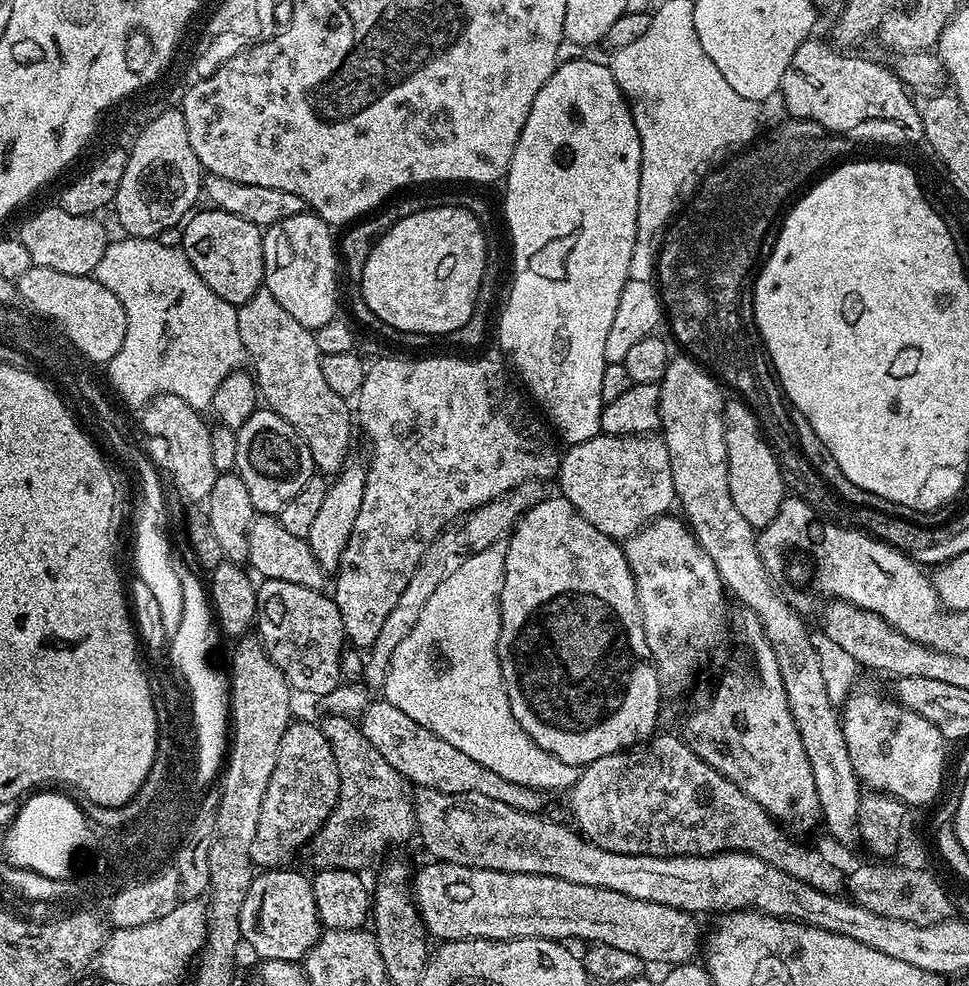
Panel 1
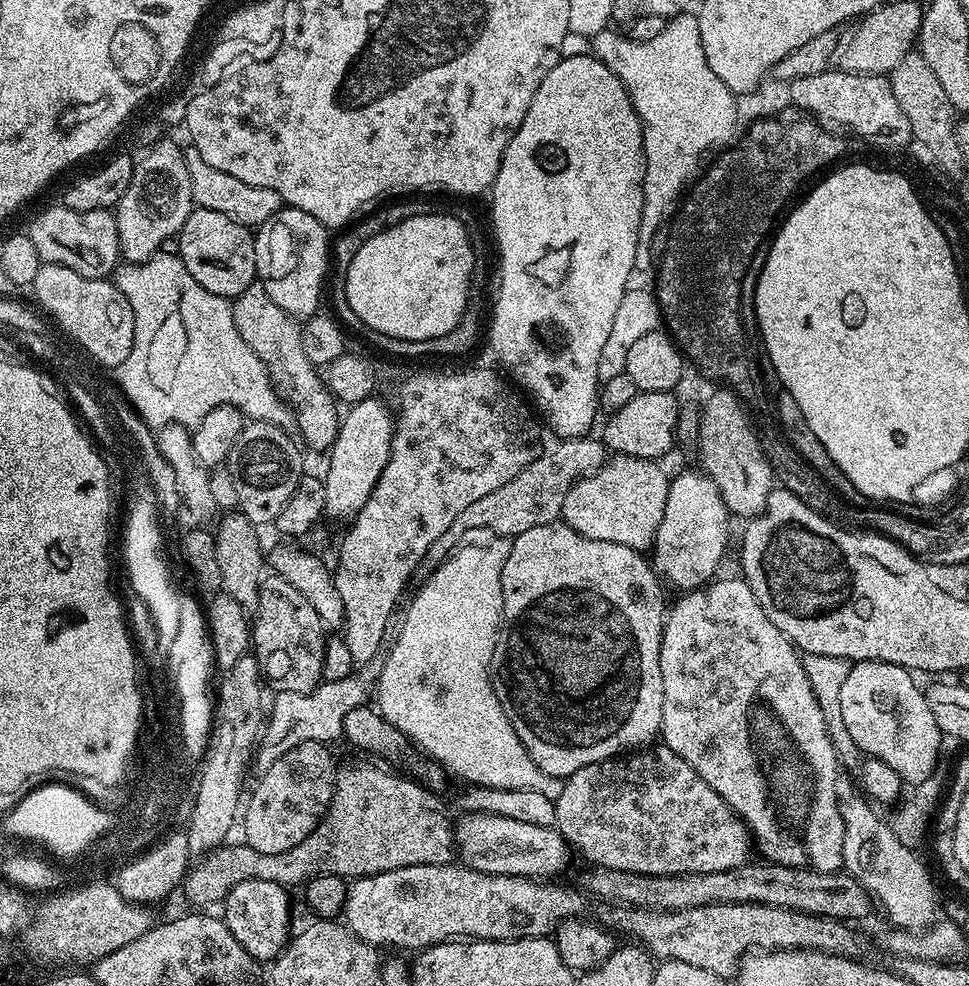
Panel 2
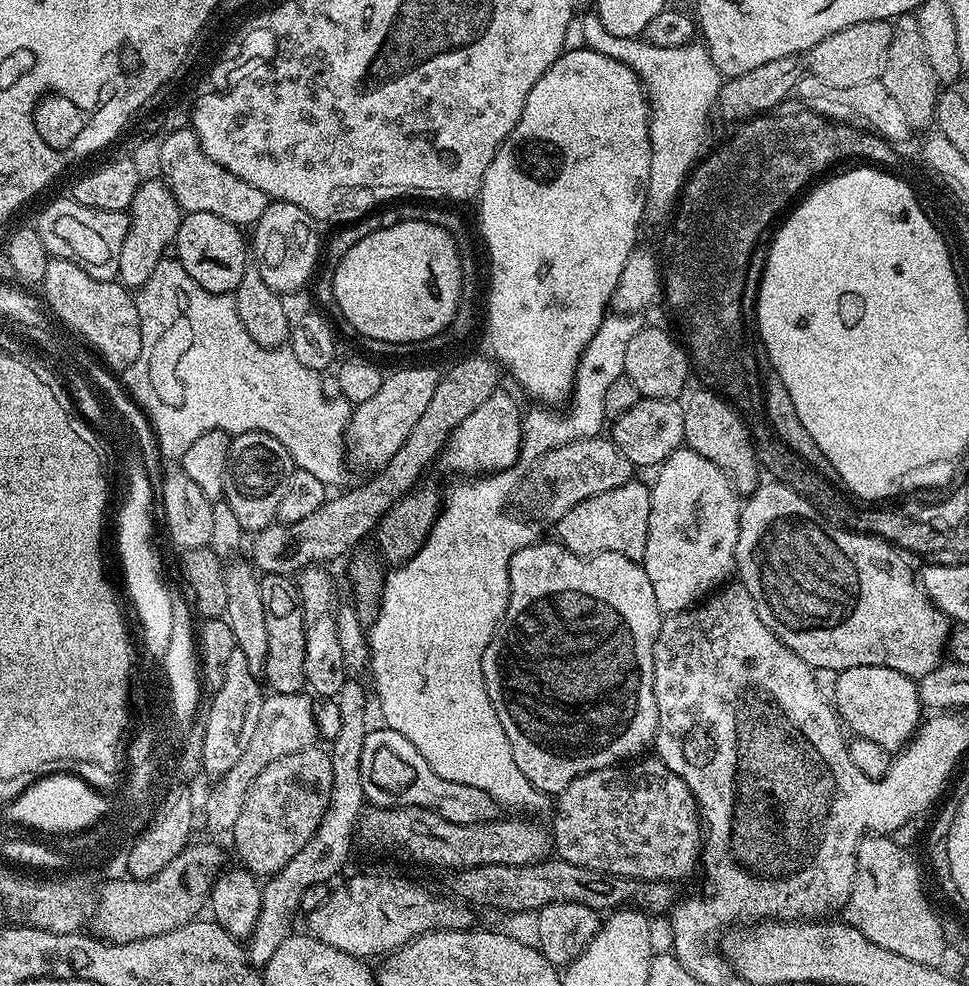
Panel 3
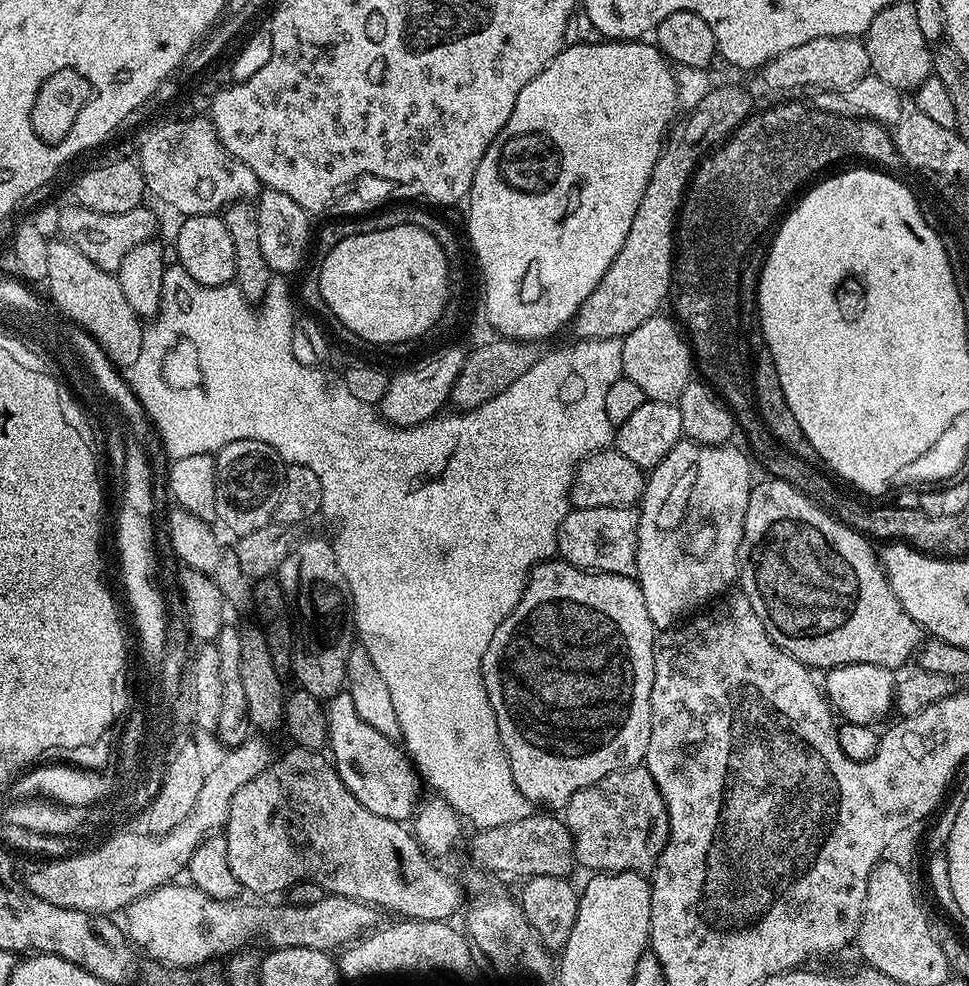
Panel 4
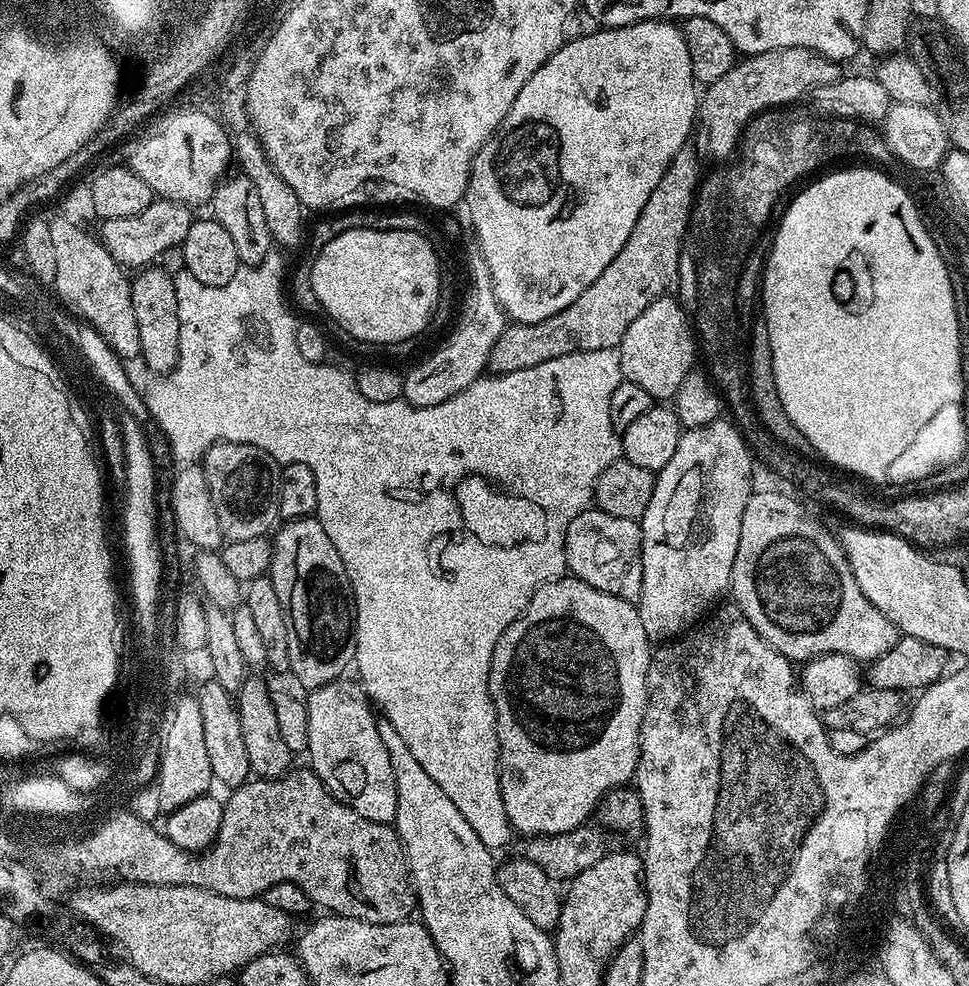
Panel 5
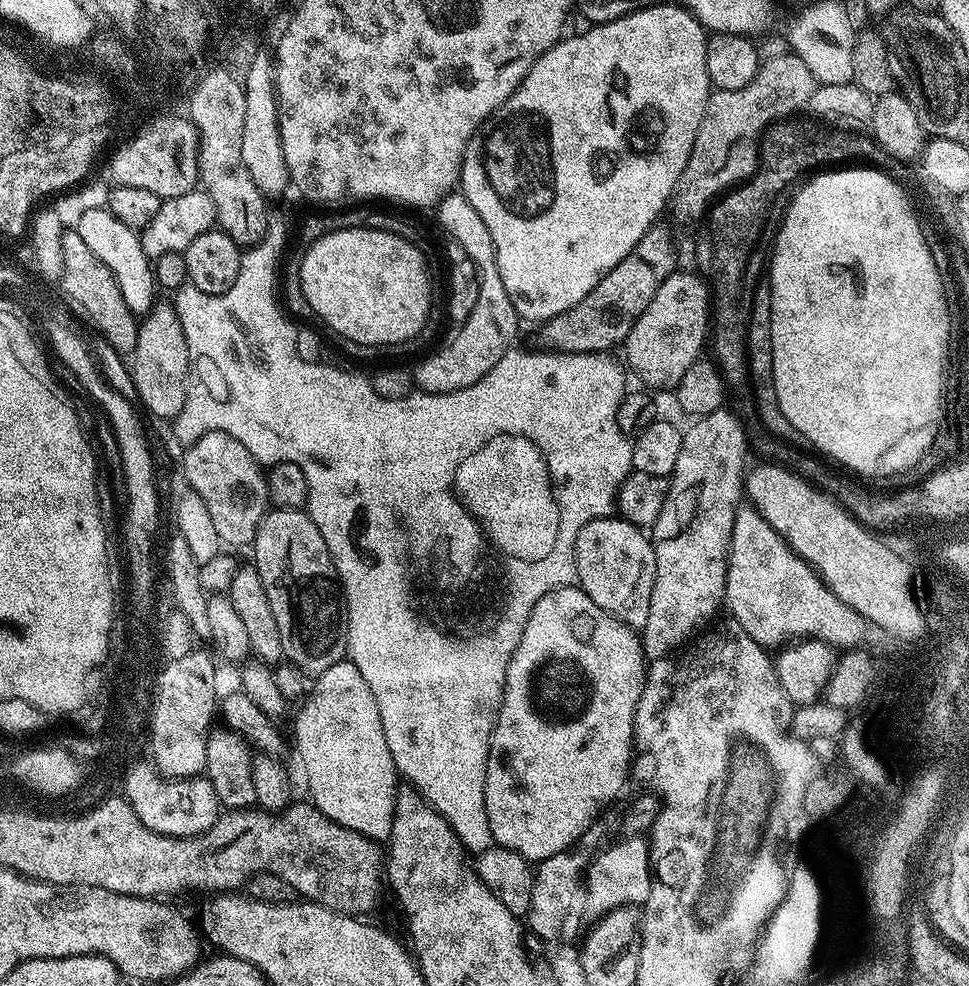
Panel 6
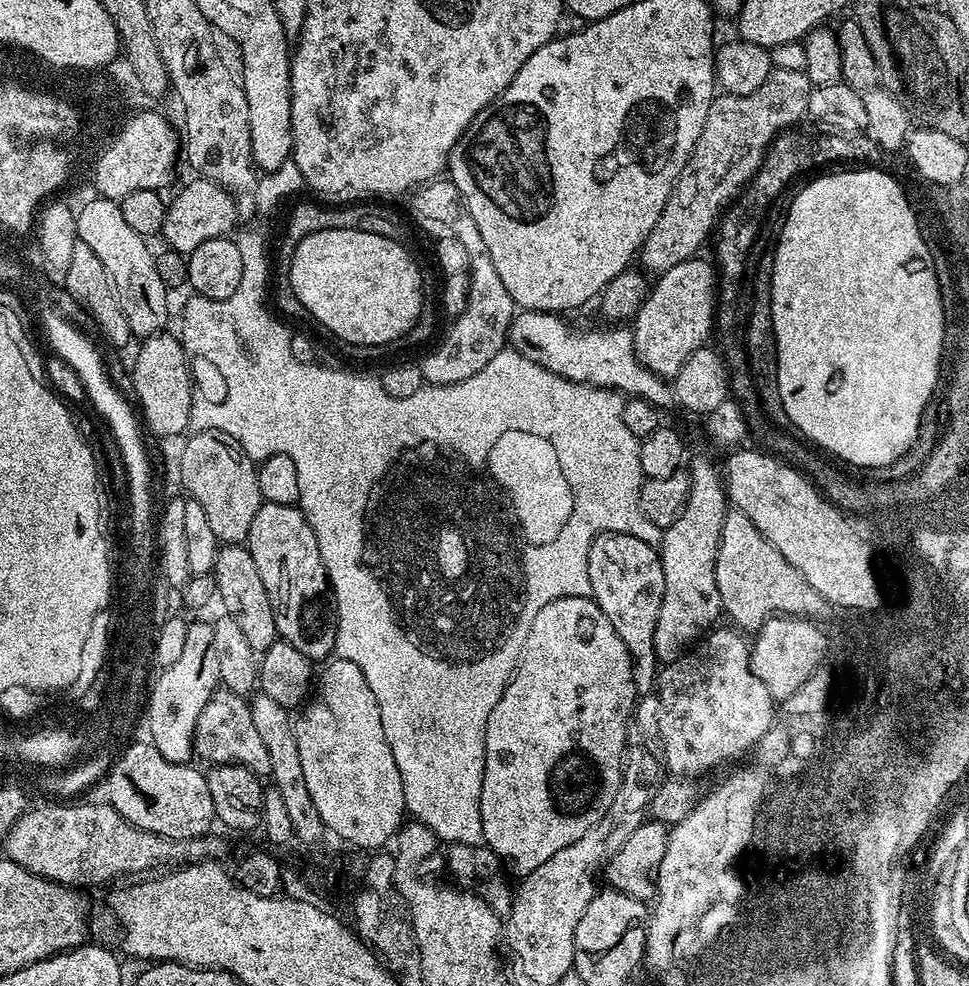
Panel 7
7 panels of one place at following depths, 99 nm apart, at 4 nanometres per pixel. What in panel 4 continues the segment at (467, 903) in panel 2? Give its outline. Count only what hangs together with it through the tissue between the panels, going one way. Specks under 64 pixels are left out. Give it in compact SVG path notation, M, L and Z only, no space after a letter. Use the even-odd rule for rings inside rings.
M171 882L169 884L164 884L158 886L156 889L150 890L145 896L139 897L137 900L129 904L126 909L126 915L128 915L128 924L126 923L126 935L133 945L137 949L140 948L142 951L148 955L147 959L149 961L163 964L170 968L194 968L197 966L207 965L215 956L221 956L221 958L227 958L232 955L233 952L239 952L241 950L247 949L248 944L252 939L257 936L260 940L265 940L269 945L269 949L275 950L277 948L309 948L310 950L318 950L319 952L331 953L332 948L335 950L343 949L345 946L361 939L365 934L373 931L377 927L378 921L376 921L376 915L378 915L377 909L371 904L363 904L361 900L355 900L354 898L346 898L345 896L333 896L331 894L325 894L322 898L322 902L314 902L314 906L294 906L293 904L284 902L281 903L281 908L275 908L272 902L260 902L260 905L256 904L240 904L236 900L219 900L218 898L210 898L202 890L198 890L191 883L185 882L185 884L180 884L181 882Z

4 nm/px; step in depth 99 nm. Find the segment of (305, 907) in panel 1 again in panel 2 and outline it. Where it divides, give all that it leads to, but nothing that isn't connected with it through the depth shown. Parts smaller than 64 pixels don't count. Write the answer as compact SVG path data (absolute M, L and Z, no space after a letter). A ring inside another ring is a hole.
M247 880L233 886L222 901L224 925L258 962L275 960L290 939L288 923L292 920L292 904L288 901L288 892L289 889L278 882Z

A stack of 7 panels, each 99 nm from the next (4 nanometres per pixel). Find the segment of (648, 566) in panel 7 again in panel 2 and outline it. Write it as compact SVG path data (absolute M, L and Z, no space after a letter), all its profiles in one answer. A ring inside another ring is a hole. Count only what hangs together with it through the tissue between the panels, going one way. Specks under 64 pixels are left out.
M617 456L605 459L604 465L590 476L584 476L566 494L560 515L578 534L598 542L618 542L648 550L656 543L656 531L666 510L669 474L655 460Z

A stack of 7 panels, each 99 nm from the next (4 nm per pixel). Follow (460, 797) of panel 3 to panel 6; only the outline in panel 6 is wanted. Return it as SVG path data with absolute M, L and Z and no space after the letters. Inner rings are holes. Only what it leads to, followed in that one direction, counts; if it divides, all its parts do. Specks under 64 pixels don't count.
M350 658L339 660L334 666L330 666L330 670L326 670L322 675L315 677L311 681L310 687L303 697L300 706L300 713L296 716L296 748L300 751L300 764L304 767L304 780L308 783L308 792L312 795L309 796L311 803L315 804L316 808L322 810L328 820L338 822L342 826L346 826L363 836L371 836L377 842L383 841L383 836L384 839L391 837L392 823L394 822L394 806L396 805L396 793L398 791L398 783L396 784L398 773L394 758L390 754L390 746L386 746L384 731L380 729L382 718L378 714L378 702L374 702L374 693L370 691L370 686L366 686L366 678L362 678L362 673L358 671L358 666L354 666L354 662Z

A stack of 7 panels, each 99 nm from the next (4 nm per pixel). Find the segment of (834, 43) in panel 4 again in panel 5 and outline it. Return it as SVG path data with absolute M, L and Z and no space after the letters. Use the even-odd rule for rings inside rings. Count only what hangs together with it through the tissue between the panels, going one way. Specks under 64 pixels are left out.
M798 46L766 50L757 56L745 55L730 71L722 74L718 82L707 85L699 97L698 124L704 127L704 144L709 154L720 160L716 162L727 161L739 149L740 135L755 116L791 105L788 103L798 99L803 92L811 93L831 84L838 76L836 68L833 61Z

